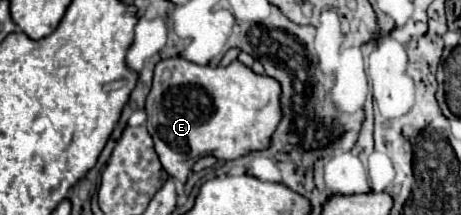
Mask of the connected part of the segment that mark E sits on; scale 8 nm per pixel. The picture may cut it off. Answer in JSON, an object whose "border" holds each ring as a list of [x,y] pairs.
{"border":[[[184,58],[160,60],[154,68],[154,80],[144,110],[148,116],[146,126],[154,140],[154,150],[162,162],[162,168],[172,178],[178,178],[180,184],[186,182],[188,174],[192,172],[192,164],[202,156],[212,154],[220,160],[234,160],[252,150],[264,150],[270,146],[270,134],[282,118],[278,82],[274,82],[274,78],[266,78],[264,74],[254,74],[238,60],[216,68],[198,66]]]}

